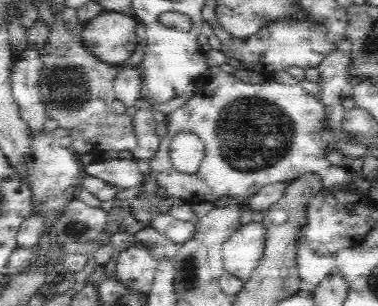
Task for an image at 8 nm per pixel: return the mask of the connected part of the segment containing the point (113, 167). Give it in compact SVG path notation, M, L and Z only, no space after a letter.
M103 159L83 169L83 175L97 177L109 185L115 185L117 189L133 189L143 181L143 173L139 171L135 159Z

